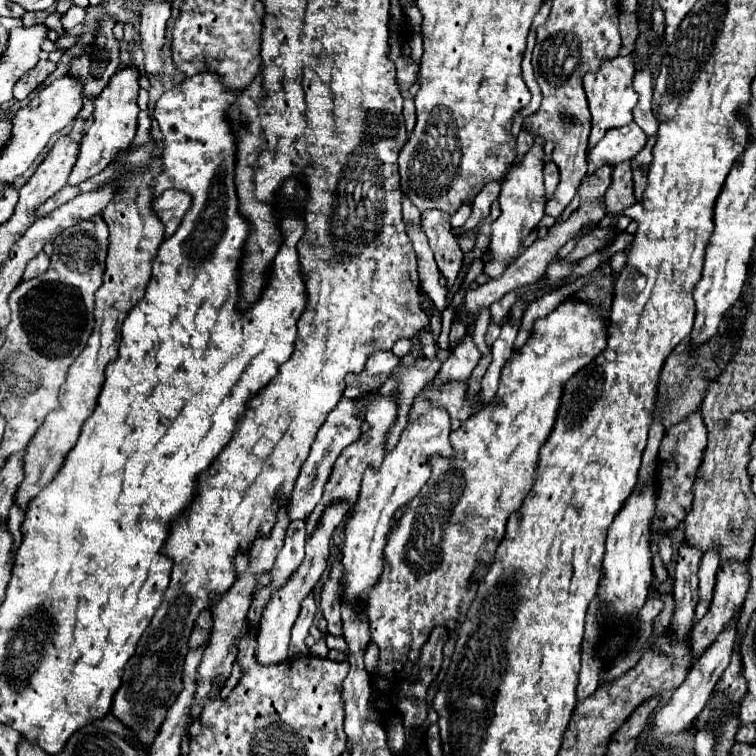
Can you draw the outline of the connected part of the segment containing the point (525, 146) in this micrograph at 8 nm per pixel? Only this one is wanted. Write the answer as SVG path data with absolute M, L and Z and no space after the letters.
M522 130L520 134L518 134L518 158L522 156L522 154L526 154L528 150L530 150L530 146L534 144L534 138L532 138L532 134L526 130Z

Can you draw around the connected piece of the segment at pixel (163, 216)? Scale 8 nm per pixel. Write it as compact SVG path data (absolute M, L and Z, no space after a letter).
M170 188L164 190L158 198L154 198L152 208L158 214L160 220L164 220L164 228L166 228L166 238L172 236L176 232L176 228L180 226L184 214L188 212L188 208L192 206L192 198L190 194Z

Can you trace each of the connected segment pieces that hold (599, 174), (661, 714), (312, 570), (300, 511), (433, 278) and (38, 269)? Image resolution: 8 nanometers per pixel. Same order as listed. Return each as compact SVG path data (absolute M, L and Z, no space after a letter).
M604 164L602 168L598 168L594 174L590 176L584 176L582 184L578 186L578 196L580 196L580 202L602 202L604 198L604 192L608 190L612 182L612 164Z
M736 614L736 618L732 618L732 620L728 622L728 626L718 634L716 642L712 642L712 646L708 646L708 648L704 650L704 654L692 664L686 680L674 690L670 702L668 702L664 708L658 710L656 722L654 722L654 732L656 732L656 734L678 734L678 732L682 732L684 728L688 728L688 726L698 718L698 714L704 710L710 694L714 692L716 682L720 680L722 672L724 672L724 670L728 668L728 664L730 664L730 656L732 656L732 652L734 652L734 642L736 642L736 624L738 624L738 618L740 618L740 614Z
M336 502L336 504L328 506L328 510L324 510L324 518L320 518L320 526L316 526L316 534L312 534L312 538L308 538L308 542L306 542L306 558L304 558L302 566L298 568L298 572L294 572L290 582L282 590L278 590L274 594L274 598L268 602L262 622L260 622L260 628L258 628L258 644L256 644L256 662L260 666L280 664L288 658L288 638L290 638L292 624L298 618L300 604L314 590L320 576L324 574L324 570L328 566L328 556L330 556L332 532L346 518L346 514L348 514L348 506L344 506L342 502Z
M342 398L336 404L336 408L328 414L324 426L316 434L316 442L310 448L310 456L304 462L304 466L300 470L300 478L298 478L296 488L292 492L290 506L288 506L288 518L290 518L290 522L292 520L304 520L314 510L314 506L322 498L324 486L326 486L326 482L330 478L330 472L332 472L332 466L334 466L336 458L340 456L340 452L346 446L350 446L352 442L356 442L356 438L360 438L360 426L362 426L362 422L364 422L364 418L360 414L360 404L356 400L350 400L350 398Z
M408 226L406 230L412 238L414 250L418 254L418 274L420 274L420 286L426 292L426 296L434 302L438 312L444 312L446 308L446 294L448 290L444 286L440 286L438 278L440 278L440 270L436 266L434 254L428 246L428 238L424 234L424 230L420 226Z
M44 252L36 254L36 256L28 262L28 266L26 266L26 270L24 270L24 280L32 280L32 278L44 274L44 272L48 270L48 264L50 264L50 258L48 258Z

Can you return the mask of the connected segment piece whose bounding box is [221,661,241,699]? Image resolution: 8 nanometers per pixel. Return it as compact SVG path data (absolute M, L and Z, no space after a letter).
M235 661L232 666L231 674L230 674L228 680L226 680L224 688L221 690L222 699L226 699L228 697L231 690L237 685L240 677L241 677L240 666Z

